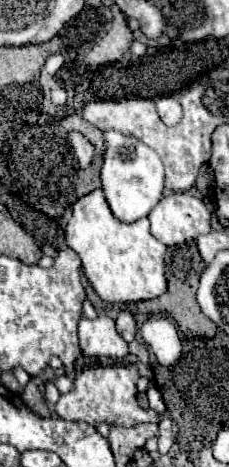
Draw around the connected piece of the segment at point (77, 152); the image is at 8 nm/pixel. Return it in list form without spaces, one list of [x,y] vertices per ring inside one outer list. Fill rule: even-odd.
[[[72,131],[72,133],[68,135],[68,143],[70,143],[70,147],[72,147],[72,155],[74,155],[78,167],[80,167],[80,169],[90,167],[90,163],[92,163],[92,159],[94,159],[94,153],[96,153],[94,145],[92,145],[82,133],[78,133],[78,131]]]

